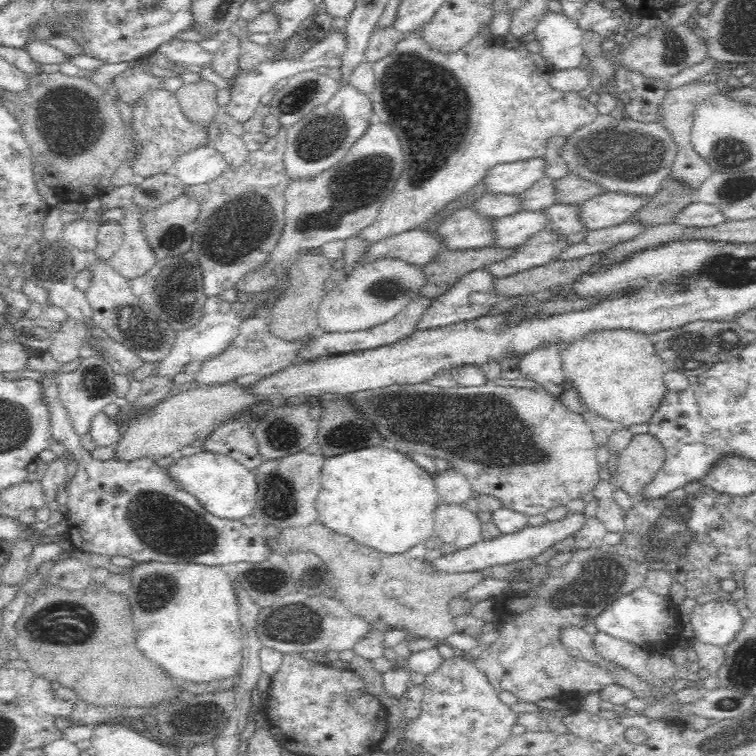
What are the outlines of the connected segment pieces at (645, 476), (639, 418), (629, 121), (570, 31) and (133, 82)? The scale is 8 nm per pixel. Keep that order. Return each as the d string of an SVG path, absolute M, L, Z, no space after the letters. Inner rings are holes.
M652 433L633 434L628 446L618 454L615 486L634 496L652 480L664 461L664 444Z
M607 328L585 332L582 336L579 336L568 343L568 346L566 346L564 352L562 352L562 359L564 359L566 377L574 381L574 387L576 387L580 393L581 400L583 400L586 403L586 406L588 406L588 410L590 410L590 408L592 408L592 410L596 410L598 414L602 414L604 418L615 421L618 426L623 428L627 428L632 424L647 423L652 418L656 410L660 408L660 404L662 404L662 400L664 400L666 392L669 391L665 384L666 370L661 358L656 352L653 336L633 328Z
M610 113L599 115L567 137L558 156L568 173L596 184L602 193L620 192L650 200L661 182L669 178L677 146L658 120L639 121L633 118L614 118Z
M548 12L533 31L541 54L552 70L572 70L586 66L581 46L582 28L564 13Z
M128 67L120 76L116 76L114 84L117 96L130 104L136 97L143 95L148 89L159 86L159 79L140 68Z

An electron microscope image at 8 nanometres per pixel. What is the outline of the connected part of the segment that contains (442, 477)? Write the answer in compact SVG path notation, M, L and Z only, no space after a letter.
M453 467L434 475L438 494L443 504L462 507L466 500L475 496L471 484Z

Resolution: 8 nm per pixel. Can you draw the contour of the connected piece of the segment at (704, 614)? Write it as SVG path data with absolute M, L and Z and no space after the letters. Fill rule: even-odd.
M721 599L697 604L691 613L695 637L705 643L727 645L743 625L738 612L736 602Z

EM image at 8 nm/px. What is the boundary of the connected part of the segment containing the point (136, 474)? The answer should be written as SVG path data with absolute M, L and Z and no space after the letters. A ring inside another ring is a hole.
M52 379L42 383L47 389L52 403L52 434L56 443L62 445L71 460L76 461L77 470L66 488L67 503L64 508L68 519L69 540L76 549L94 552L100 556L130 557L134 562L158 561L164 563L193 562L208 566L243 563L258 563L270 560L277 553L258 528L248 528L241 520L228 520L214 515L202 501L184 487L184 483L172 476L169 466L158 464L156 456L142 455L132 459L116 457L110 460L94 458L80 443L79 436L73 432L65 408L57 400L58 391Z

